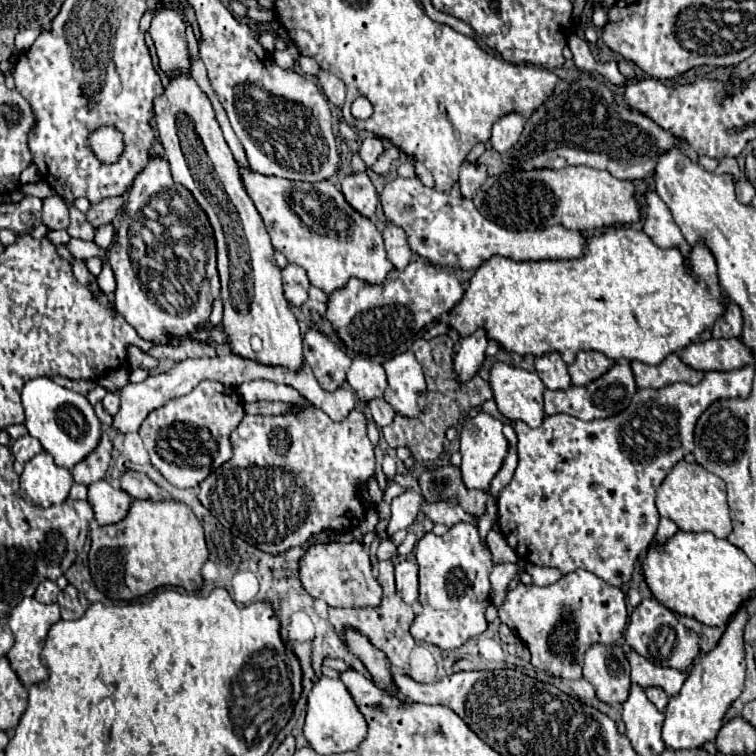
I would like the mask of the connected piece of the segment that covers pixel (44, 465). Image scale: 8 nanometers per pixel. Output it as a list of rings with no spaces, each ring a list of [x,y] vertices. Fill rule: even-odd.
[[[40,452],[28,460],[19,477],[21,496],[42,508],[62,504],[68,498],[72,484],[70,470],[56,466],[48,452]]]

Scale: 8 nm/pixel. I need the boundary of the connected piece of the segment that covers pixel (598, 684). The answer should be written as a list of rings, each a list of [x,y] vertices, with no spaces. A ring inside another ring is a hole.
[[[596,644],[586,652],[584,658],[584,678],[594,686],[596,696],[604,704],[624,704],[630,696],[630,676],[628,676],[628,660],[622,646],[602,646]]]

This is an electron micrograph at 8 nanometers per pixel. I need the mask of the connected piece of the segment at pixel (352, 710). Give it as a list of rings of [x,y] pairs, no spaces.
[[[320,676],[308,694],[306,724],[304,724],[304,736],[308,744],[320,754],[348,752],[348,750],[358,750],[366,734],[368,734],[368,724],[364,720],[364,714],[358,710],[344,682],[340,678]]]

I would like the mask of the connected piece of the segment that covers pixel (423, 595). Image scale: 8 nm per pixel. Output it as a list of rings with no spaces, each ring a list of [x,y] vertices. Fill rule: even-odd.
[[[454,524],[444,536],[436,536],[434,532],[424,534],[416,542],[416,560],[418,560],[418,602],[422,604],[420,616],[414,618],[410,626],[410,634],[426,644],[434,644],[442,650],[454,650],[466,644],[470,638],[482,634],[486,630],[486,606],[490,604],[490,580],[488,574],[492,570],[492,554],[482,548],[476,526],[470,524]]]

